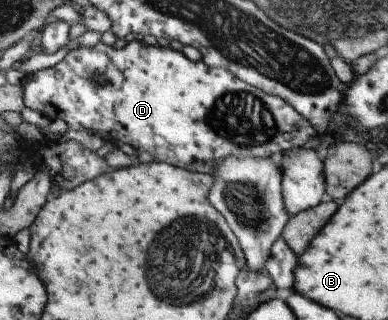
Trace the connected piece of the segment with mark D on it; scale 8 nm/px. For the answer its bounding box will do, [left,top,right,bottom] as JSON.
[24,40,318,174]

